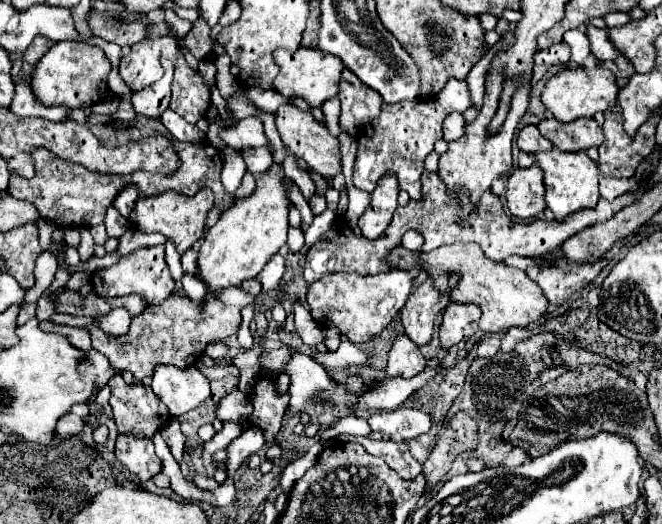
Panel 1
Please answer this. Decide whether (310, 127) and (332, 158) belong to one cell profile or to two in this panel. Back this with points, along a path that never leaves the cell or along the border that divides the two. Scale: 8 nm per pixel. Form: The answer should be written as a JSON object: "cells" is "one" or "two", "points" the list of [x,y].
{"cells":"one","points":[[324,136]]}

